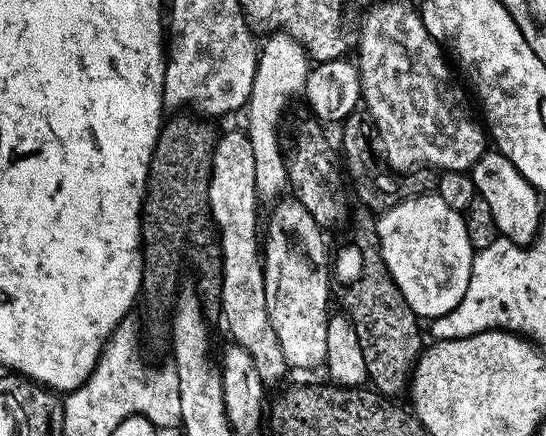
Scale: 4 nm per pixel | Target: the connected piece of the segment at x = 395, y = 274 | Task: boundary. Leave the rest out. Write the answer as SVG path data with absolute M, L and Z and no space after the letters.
M438 194L414 195L379 212L374 223L380 256L410 309L421 320L431 321L450 313L466 285L470 285L472 256L464 216L450 209Z

